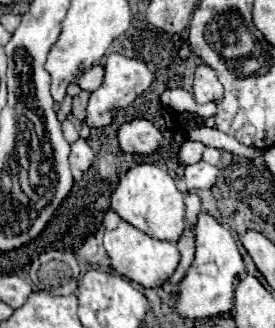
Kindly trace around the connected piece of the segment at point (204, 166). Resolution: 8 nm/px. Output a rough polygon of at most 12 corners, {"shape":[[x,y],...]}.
{"shape":[[200,160],[184,168],[188,190],[212,188],[216,166]]}

